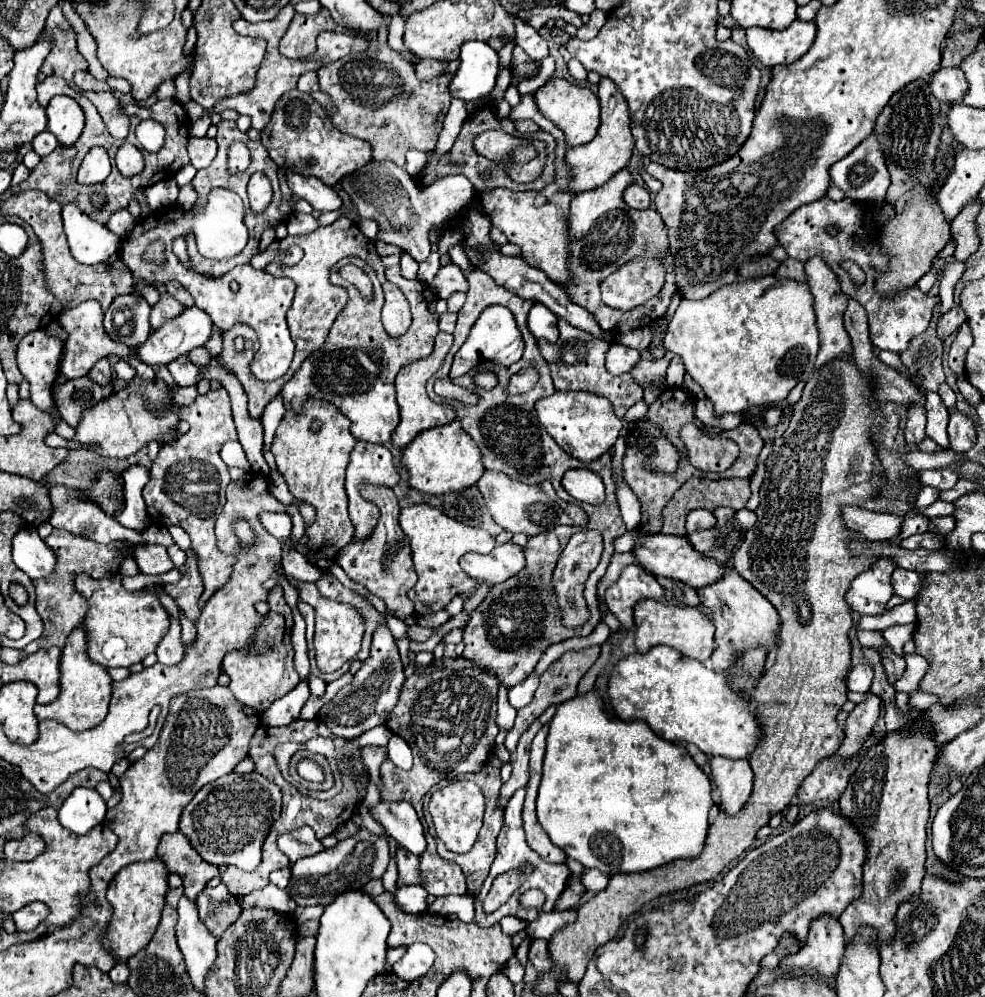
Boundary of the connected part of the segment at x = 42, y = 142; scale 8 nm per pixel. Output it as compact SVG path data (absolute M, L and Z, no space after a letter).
M47 129L45 131L41 131L41 135L37 135L35 139L33 139L33 151L37 153L37 155L41 155L41 157L45 157L45 155L49 155L55 147L57 147L57 139L53 137L53 133L49 133Z

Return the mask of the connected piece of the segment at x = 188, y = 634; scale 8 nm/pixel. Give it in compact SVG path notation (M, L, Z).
M179 611L179 623L181 623L181 629L183 629L183 643L191 643L195 639L195 625Z

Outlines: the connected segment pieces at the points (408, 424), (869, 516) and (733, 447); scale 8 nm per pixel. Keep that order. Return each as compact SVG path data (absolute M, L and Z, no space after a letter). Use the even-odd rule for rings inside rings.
M437 333L437 339L435 339L435 347L433 347L433 353L421 361L413 361L409 365L405 365L399 373L397 373L397 379L395 379L395 387L397 387L397 405L399 405L399 411L401 411L401 423L397 425L395 433L391 435L391 443L395 447L405 447L409 441L413 441L421 431L425 429L433 429L433 427L439 427L439 425L447 425L455 419L455 413L453 413L453 407L449 405L437 405L429 399L429 395L425 393L425 385L427 385L427 379L441 367L449 347L453 345L453 337L449 333Z
M855 505L843 507L841 513L843 513L841 517L849 529L861 533L863 537L867 537L871 541L893 539L901 533L903 517L895 517L895 515L887 515L887 513L873 513L863 507L855 507Z
M693 423L683 425L679 433L691 465L699 471L725 471L739 455L739 447L731 439L709 437Z

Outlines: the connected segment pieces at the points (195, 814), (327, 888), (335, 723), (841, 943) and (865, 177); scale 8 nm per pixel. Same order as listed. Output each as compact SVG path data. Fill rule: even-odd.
M229 773L209 785L205 785L205 789L197 791L193 801L189 801L189 805L185 807L185 813L181 813L181 821L179 821L179 829L181 833L185 833L193 845L193 849L211 865L235 865L243 871L253 871L257 869L259 861L261 861L261 845L273 825L275 819L279 819L281 813L281 791L277 789L277 785L273 785L271 781L267 781L263 775L259 773Z
M359 829L355 835L339 841L333 849L323 849L313 857L303 857L293 865L291 881L287 893L297 901L297 905L329 905L341 893L361 889L371 879L383 877L389 865L389 839L385 835L375 835L367 829Z
M383 625L373 635L371 653L363 661L363 667L355 673L355 677L349 685L339 689L337 695L325 707L319 709L317 719L323 721L331 729L331 733L335 733L337 737L343 737L343 739L359 737L361 733L365 733L377 725L383 725L387 721L389 711L399 701L403 683L405 683L405 669L403 669L395 639L393 639L391 631Z
M817 917L809 925L809 937L797 955L781 961L787 969L807 969L819 973L823 979L833 981L845 949L845 933L837 917Z
M871 133L863 143L859 143L847 157L843 157L841 161L837 161L831 169L831 183L837 185L847 197L855 199L855 201L883 201L887 187L889 187L889 171L885 167L885 157L883 151L875 139L875 135Z

